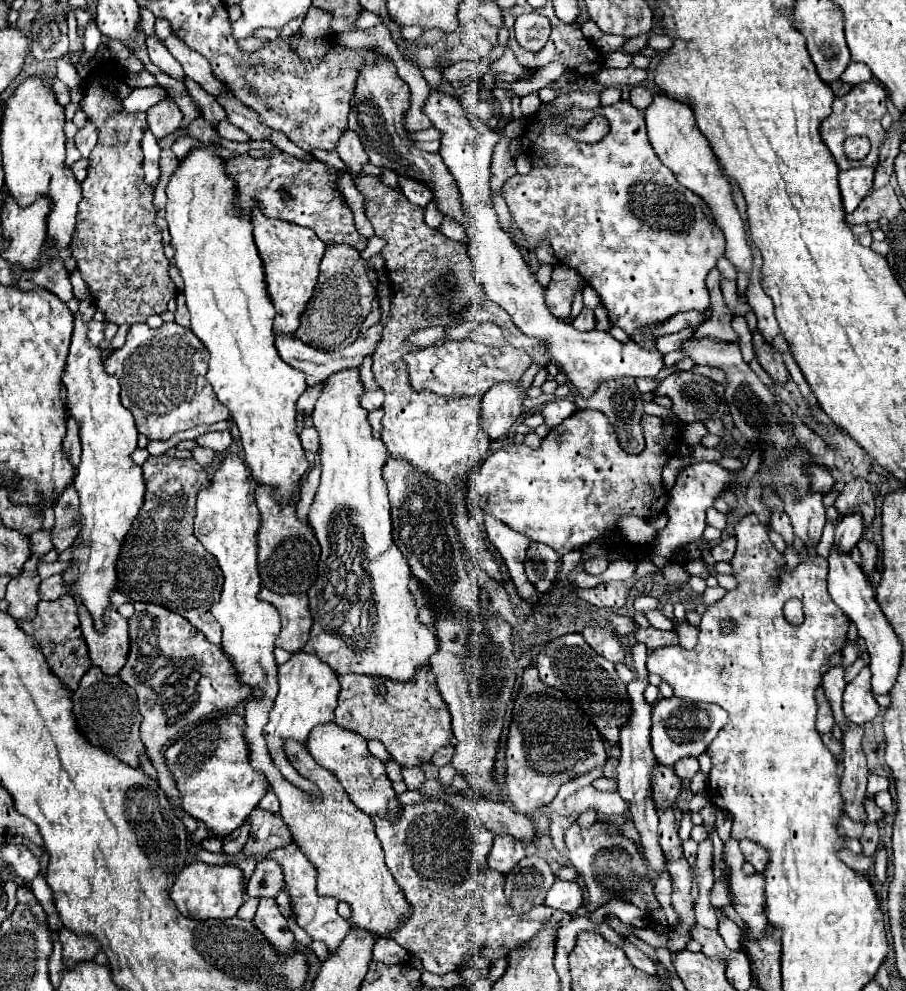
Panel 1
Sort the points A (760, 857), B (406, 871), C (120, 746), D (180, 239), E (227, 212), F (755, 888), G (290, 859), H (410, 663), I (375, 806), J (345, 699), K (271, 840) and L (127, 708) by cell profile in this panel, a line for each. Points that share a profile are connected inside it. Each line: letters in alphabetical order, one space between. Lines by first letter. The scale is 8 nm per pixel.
A
B
C L
D E
F
G
H
I
J
K

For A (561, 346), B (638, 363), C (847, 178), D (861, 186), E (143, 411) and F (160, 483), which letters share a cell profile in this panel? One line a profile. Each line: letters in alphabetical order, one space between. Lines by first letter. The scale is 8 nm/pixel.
A B
C D
E
F

